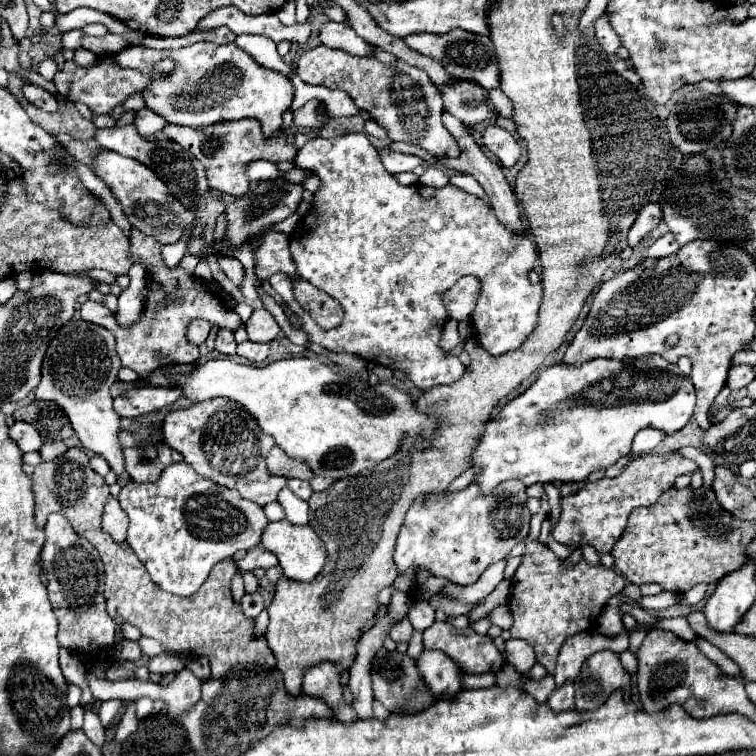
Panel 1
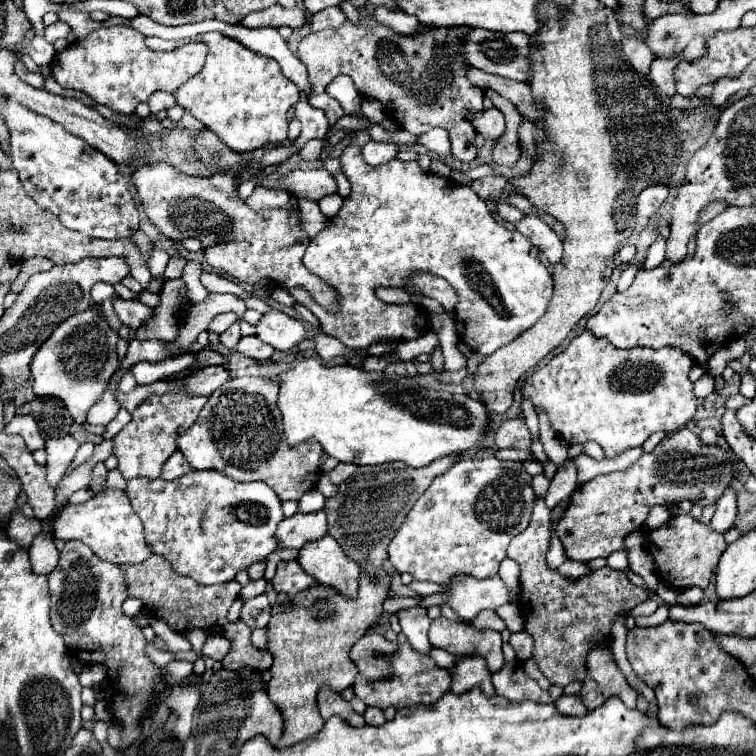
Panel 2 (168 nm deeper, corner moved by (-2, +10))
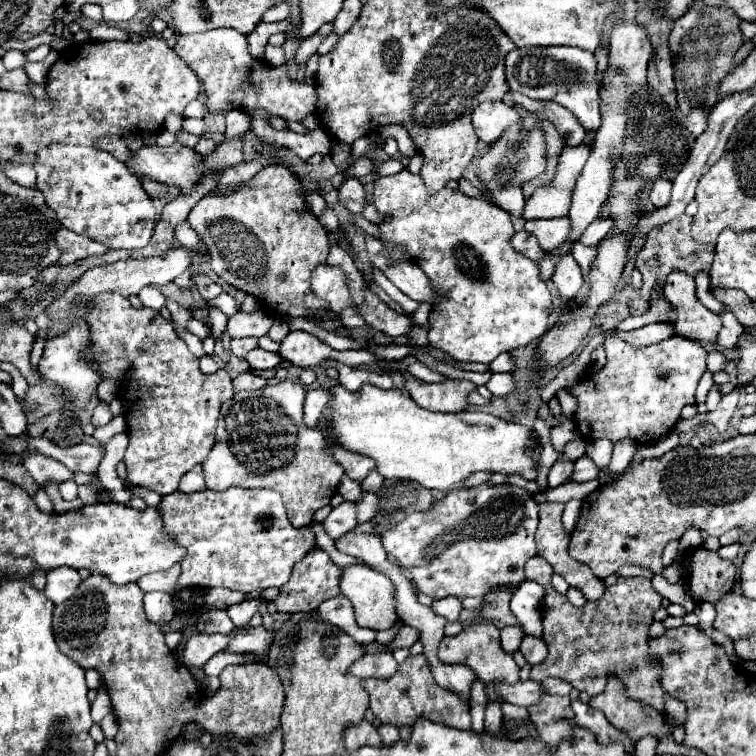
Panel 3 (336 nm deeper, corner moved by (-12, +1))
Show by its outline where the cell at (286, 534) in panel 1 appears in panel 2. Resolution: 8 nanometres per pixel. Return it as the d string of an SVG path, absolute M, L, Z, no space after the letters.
M324 535L318 541L306 543L300 549L298 563L310 575L314 575L322 585L336 589L340 595L356 597L360 567L346 557L342 547L334 541L334 537Z

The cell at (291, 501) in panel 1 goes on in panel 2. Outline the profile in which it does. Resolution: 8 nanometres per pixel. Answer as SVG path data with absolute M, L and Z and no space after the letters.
M316 489L306 493L306 497L302 497L302 501L298 501L300 513L314 513L314 511L322 509L324 503L326 503L326 497L320 491L316 491Z

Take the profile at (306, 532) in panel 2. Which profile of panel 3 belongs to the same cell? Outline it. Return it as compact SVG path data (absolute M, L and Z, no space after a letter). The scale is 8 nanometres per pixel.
M342 502L340 506L332 508L332 512L328 514L328 518L322 522L326 534L336 540L342 538L346 532L350 532L356 526L356 510L352 502Z

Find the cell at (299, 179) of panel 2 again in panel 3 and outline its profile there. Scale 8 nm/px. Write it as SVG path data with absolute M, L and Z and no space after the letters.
M356 178L344 180L342 186L338 188L338 200L352 214L360 214L362 212L362 204L366 202L366 192L364 192L360 180L356 180Z

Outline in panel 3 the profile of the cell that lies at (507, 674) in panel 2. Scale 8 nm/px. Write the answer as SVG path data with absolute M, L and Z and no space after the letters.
M544 694L538 704L528 708L530 720L534 722L540 738L554 748L562 738L572 738L570 718L574 716L570 710L568 696L552 696Z

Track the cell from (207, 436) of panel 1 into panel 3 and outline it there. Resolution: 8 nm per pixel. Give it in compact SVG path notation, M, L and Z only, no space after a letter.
M284 380L254 392L238 392L232 400L224 402L216 428L216 444L202 462L206 488L226 490L240 486L278 490L284 496L292 526L308 526L312 514L336 494L344 468L332 458L332 448L324 436L304 426L304 398L306 390L300 382Z

